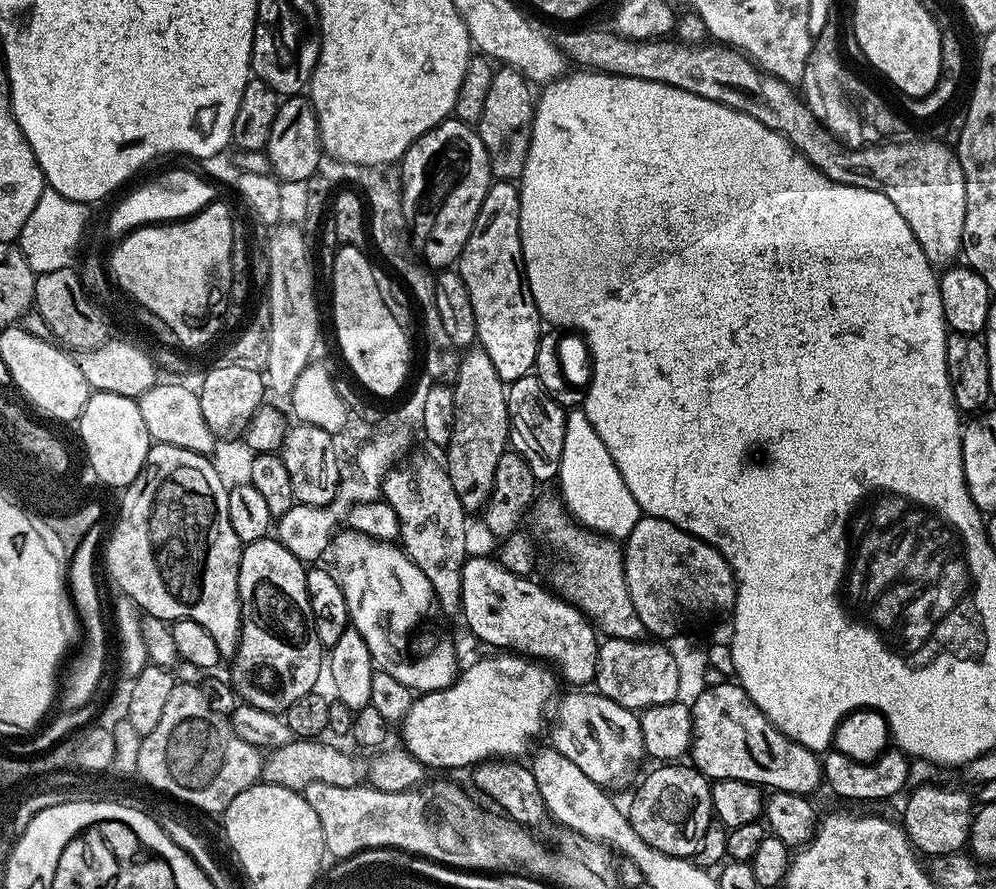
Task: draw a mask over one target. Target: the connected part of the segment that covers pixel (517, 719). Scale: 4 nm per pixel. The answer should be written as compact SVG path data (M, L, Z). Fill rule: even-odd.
M496 654L474 661L448 688L413 699L402 721L403 747L428 770L467 769L489 758L527 757L533 751L532 739L544 728L544 707L556 688L555 678L544 668L523 654Z

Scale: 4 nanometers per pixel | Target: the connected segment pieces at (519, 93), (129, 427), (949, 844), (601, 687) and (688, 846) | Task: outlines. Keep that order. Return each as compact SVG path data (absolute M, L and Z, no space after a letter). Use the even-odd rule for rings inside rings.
M500 66L493 71L490 94L486 94L486 107L478 131L488 151L488 161L496 180L519 181L526 166L526 154L532 137L532 120L536 116L533 85L514 68Z
M93 391L88 397L79 420L84 423L84 440L88 452L92 452L92 462L103 480L123 484L132 480L138 470L143 470L148 457L150 437L146 422L142 422L139 403L122 394Z
M916 788L904 804L902 827L917 853L928 858L948 856L961 851L972 835L973 797L952 788Z
M605 639L600 644L600 653L598 654L598 666L596 667L594 681L595 691L614 702L618 702L618 706L626 706L633 710L643 710L673 703L678 694L678 665L674 662L674 658L671 657L663 643L648 643L644 640Z
M683 764L656 766L639 786L626 811L640 838L671 857L689 859L695 855L702 835L713 821L712 788L707 776Z

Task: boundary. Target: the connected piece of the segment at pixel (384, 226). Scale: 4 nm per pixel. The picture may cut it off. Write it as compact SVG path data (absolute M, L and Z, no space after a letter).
M327 154L322 156L318 172L331 177L336 182L349 180L352 183L349 185L355 186L362 193L367 211L370 213L370 240L376 243L376 248L384 255L385 262L404 279L405 286L412 291L417 306L421 308L420 316L424 319L425 370L430 375L436 376L432 378L455 377L456 371L460 369L461 353L446 334L442 319L439 318L438 306L435 304L436 277L433 269L424 263L414 247L408 219L404 217L399 175L395 171L385 170L375 164L355 164L346 160L333 159Z

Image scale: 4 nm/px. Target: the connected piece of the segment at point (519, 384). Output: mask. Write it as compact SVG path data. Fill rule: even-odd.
M529 374L511 381L507 385L508 393L508 422L510 425L510 444L515 451L520 453L520 457L530 466L530 474L538 482L544 480L555 481L560 474L560 459L562 458L562 446L566 438L566 412L560 409L560 404L553 393L548 392L542 386L542 382L534 374Z

